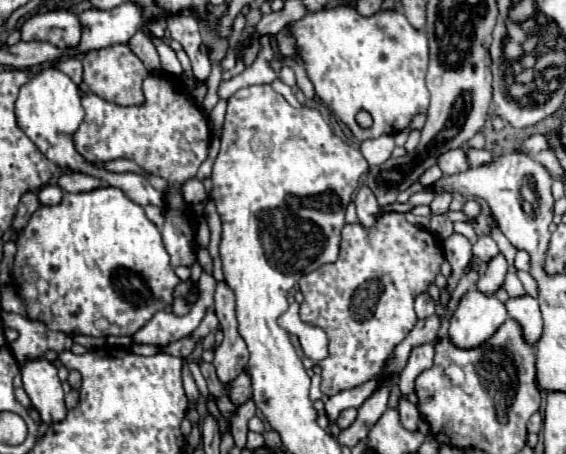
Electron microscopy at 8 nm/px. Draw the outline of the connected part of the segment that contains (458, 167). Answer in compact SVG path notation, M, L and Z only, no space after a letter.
M455 148L455 150L449 150L449 152L439 154L437 166L439 166L441 172L447 174L447 176L469 170L469 166L467 166L467 156L465 156L465 150L463 150L463 148Z

